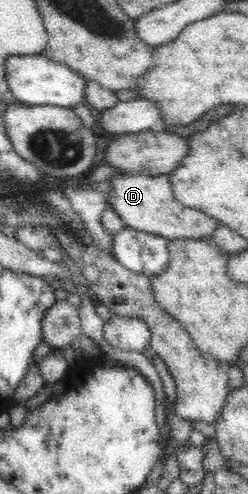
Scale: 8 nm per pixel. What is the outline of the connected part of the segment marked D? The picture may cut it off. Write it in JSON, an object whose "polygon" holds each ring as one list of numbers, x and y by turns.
{"polygon":[[118,172,109,184,112,184,112,194,105,198,106,205,116,211,128,228,155,234,171,241,180,238,198,240,210,237,220,225,217,220,199,209,188,208,176,201,169,175,144,176]]}

